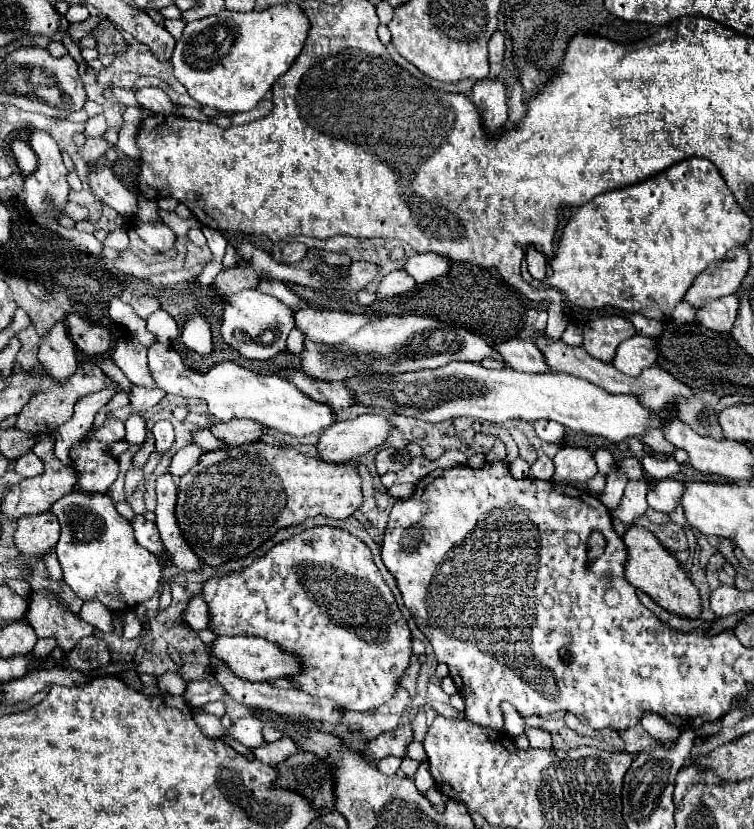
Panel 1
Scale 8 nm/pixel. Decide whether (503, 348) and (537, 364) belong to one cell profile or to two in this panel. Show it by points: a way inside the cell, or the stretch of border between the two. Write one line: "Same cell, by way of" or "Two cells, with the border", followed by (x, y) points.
Same cell, by way of (521, 362)

